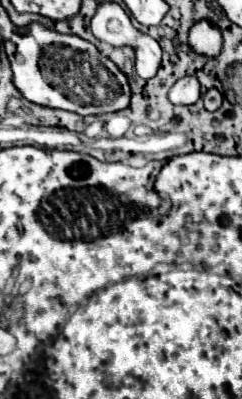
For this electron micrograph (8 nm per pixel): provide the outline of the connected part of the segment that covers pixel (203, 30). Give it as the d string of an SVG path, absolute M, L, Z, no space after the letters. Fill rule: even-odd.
M201 19L193 23L193 27L189 29L189 49L193 49L193 53L207 55L207 57L219 57L222 45L221 29L217 29L217 25L213 25L211 21Z

